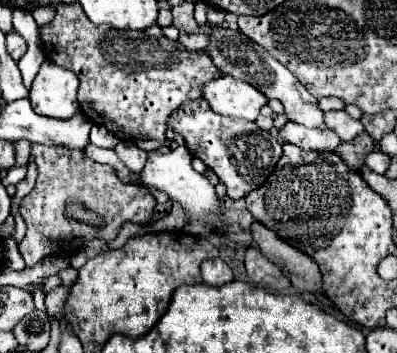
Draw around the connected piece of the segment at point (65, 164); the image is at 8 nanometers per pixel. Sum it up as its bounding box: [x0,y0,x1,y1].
[19,144,157,268]

